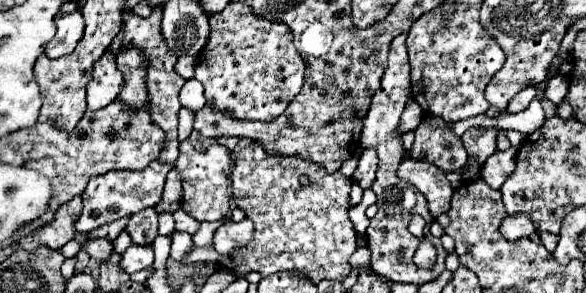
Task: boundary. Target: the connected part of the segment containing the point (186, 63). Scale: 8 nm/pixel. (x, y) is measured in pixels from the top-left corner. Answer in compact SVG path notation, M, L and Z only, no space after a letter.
M180 56L178 62L176 62L176 72L178 72L182 78L186 78L186 80L194 78L194 68L196 68L196 58Z

